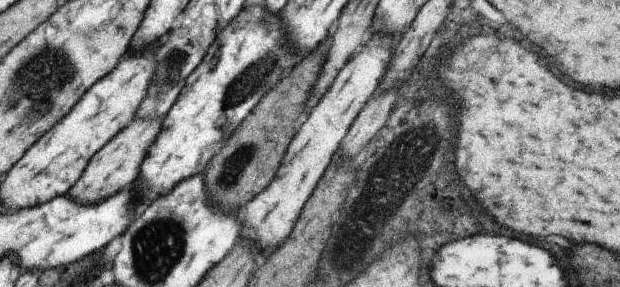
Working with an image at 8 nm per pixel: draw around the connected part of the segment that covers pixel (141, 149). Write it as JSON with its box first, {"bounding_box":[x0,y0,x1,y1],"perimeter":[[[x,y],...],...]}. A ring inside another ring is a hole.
{"bounding_box":[68,118,162,204],"perimeter":[[[135,118],[125,130],[122,130],[94,155],[85,173],[74,184],[68,195],[79,204],[99,204],[124,189],[130,189],[139,178],[142,164],[149,154],[150,147],[161,134],[162,128],[162,119]]]}

